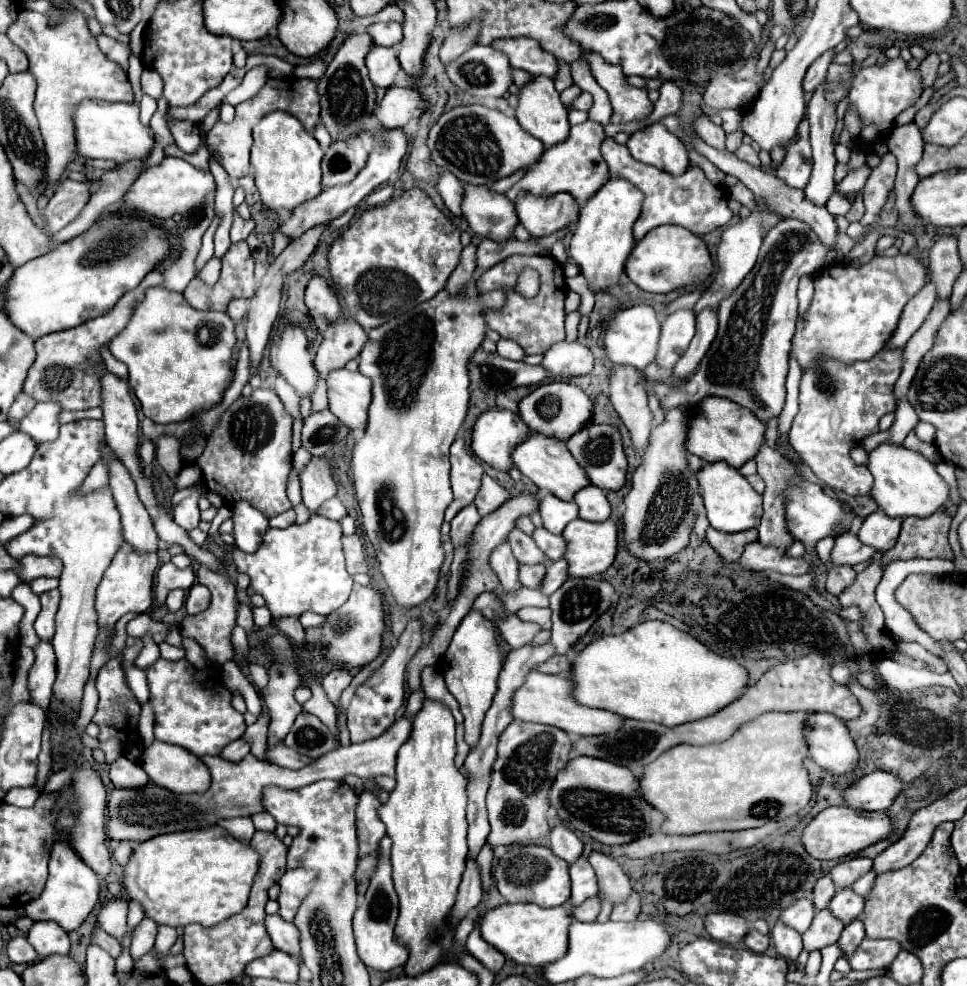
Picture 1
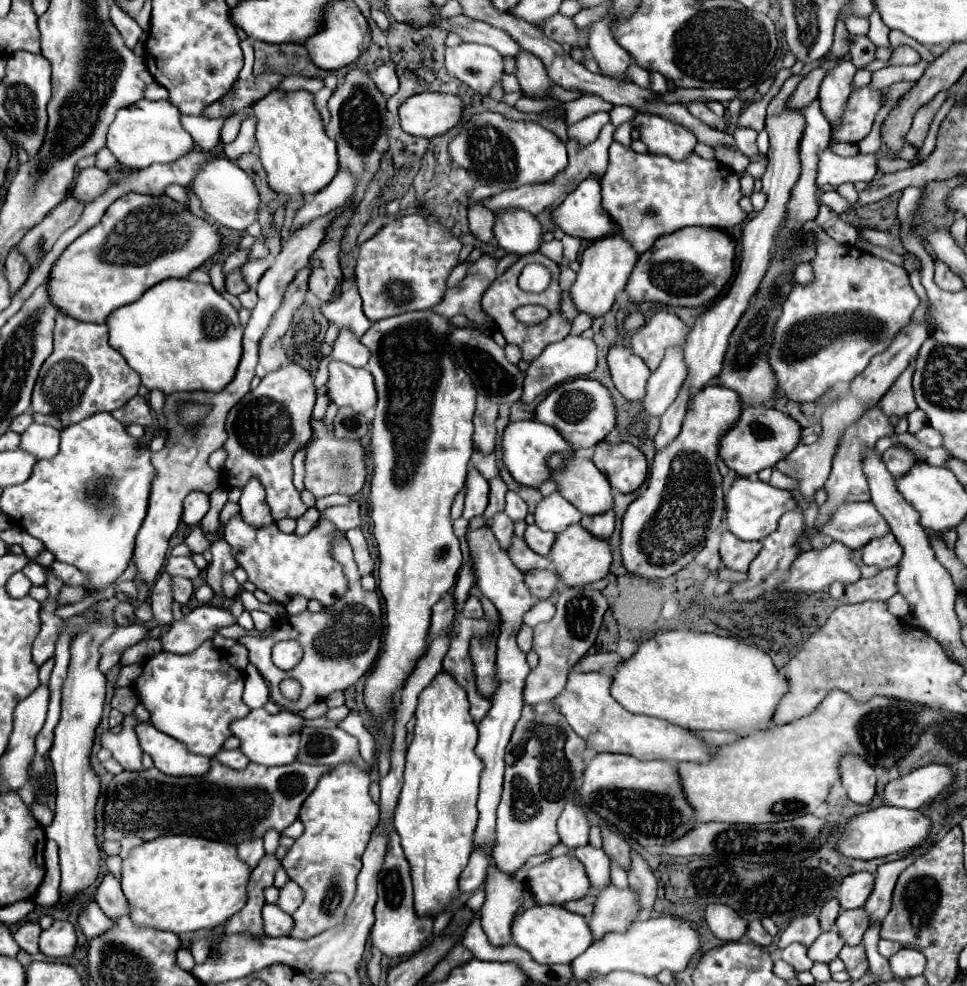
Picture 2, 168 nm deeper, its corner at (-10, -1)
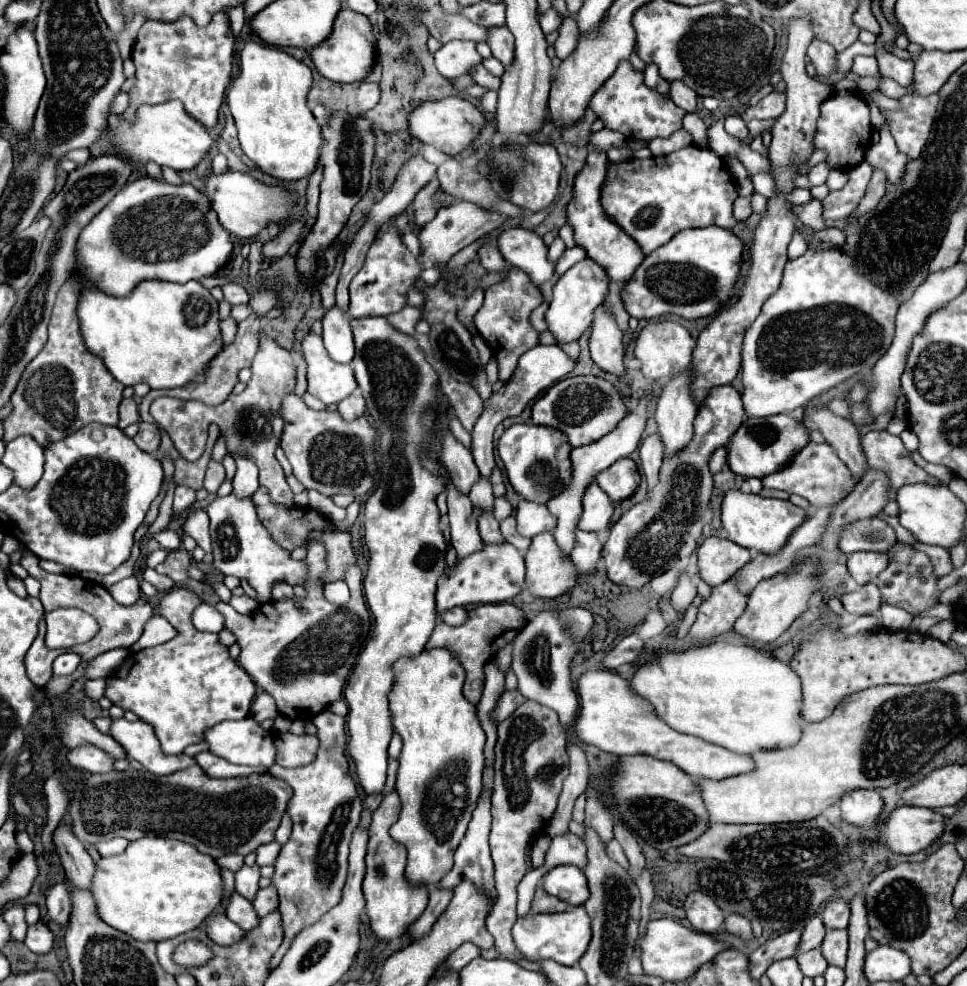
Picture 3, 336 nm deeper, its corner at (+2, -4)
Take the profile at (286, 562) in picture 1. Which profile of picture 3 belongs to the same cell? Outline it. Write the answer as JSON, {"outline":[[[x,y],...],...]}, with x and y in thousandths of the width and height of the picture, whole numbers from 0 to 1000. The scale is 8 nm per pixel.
{"outline":[[[242,501],[234,505],[223,505],[215,515],[217,542],[219,542],[219,562],[221,576],[232,584],[244,584],[256,588],[256,592],[267,600],[269,611],[277,611],[283,590],[296,590],[300,594],[314,592],[319,586],[319,574],[314,568],[304,568],[298,558],[287,554],[279,540],[271,533],[265,523],[265,515],[259,505],[244,505]]]}

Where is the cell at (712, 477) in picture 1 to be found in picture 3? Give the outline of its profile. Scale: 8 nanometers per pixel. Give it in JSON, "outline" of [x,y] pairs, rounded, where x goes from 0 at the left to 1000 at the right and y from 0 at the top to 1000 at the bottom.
{"outline":[[[753,497],[747,507],[747,533],[751,538],[751,546],[769,554],[774,558],[784,558],[790,562],[805,560],[815,544],[834,527],[836,519],[821,513],[817,507],[792,505],[786,501],[771,501],[767,497]]]}

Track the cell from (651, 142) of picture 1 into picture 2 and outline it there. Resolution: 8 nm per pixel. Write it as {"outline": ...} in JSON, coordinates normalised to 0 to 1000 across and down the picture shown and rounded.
{"outline":[[[660,115],[654,121],[654,129],[660,131],[662,141],[670,147],[672,155],[685,155],[697,163],[707,161],[722,145],[718,135],[707,127],[674,115]]]}

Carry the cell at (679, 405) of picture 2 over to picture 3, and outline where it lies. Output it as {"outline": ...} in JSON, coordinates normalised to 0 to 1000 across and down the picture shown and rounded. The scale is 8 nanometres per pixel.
{"outline":[[[680,440],[666,444],[666,448],[662,452],[662,467],[664,467],[666,481],[670,485],[670,495],[674,495],[674,491],[678,491],[678,481],[683,477],[685,462],[687,462],[687,448],[685,448],[685,444]]]}

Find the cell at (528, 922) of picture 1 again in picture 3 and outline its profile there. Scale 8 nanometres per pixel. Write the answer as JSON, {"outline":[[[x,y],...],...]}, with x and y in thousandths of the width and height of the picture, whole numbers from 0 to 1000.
{"outline":[[[598,919],[594,923],[579,927],[544,927],[534,933],[529,941],[529,951],[536,966],[544,974],[554,974],[554,976],[573,974],[583,980],[594,980],[600,974],[600,970],[606,966],[606,959],[612,951],[612,943],[610,943],[608,927],[604,925],[602,919]]]}

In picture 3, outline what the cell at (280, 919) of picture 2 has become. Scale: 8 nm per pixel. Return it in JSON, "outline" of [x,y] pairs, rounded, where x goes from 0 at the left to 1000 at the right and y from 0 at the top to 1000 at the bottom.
{"outline":[[[246,905],[240,907],[236,919],[234,919],[234,929],[244,935],[248,941],[252,941],[254,945],[259,945],[261,941],[265,941],[269,937],[269,931],[265,929],[265,923],[261,921],[261,915],[254,913],[252,909],[248,909]]]}

